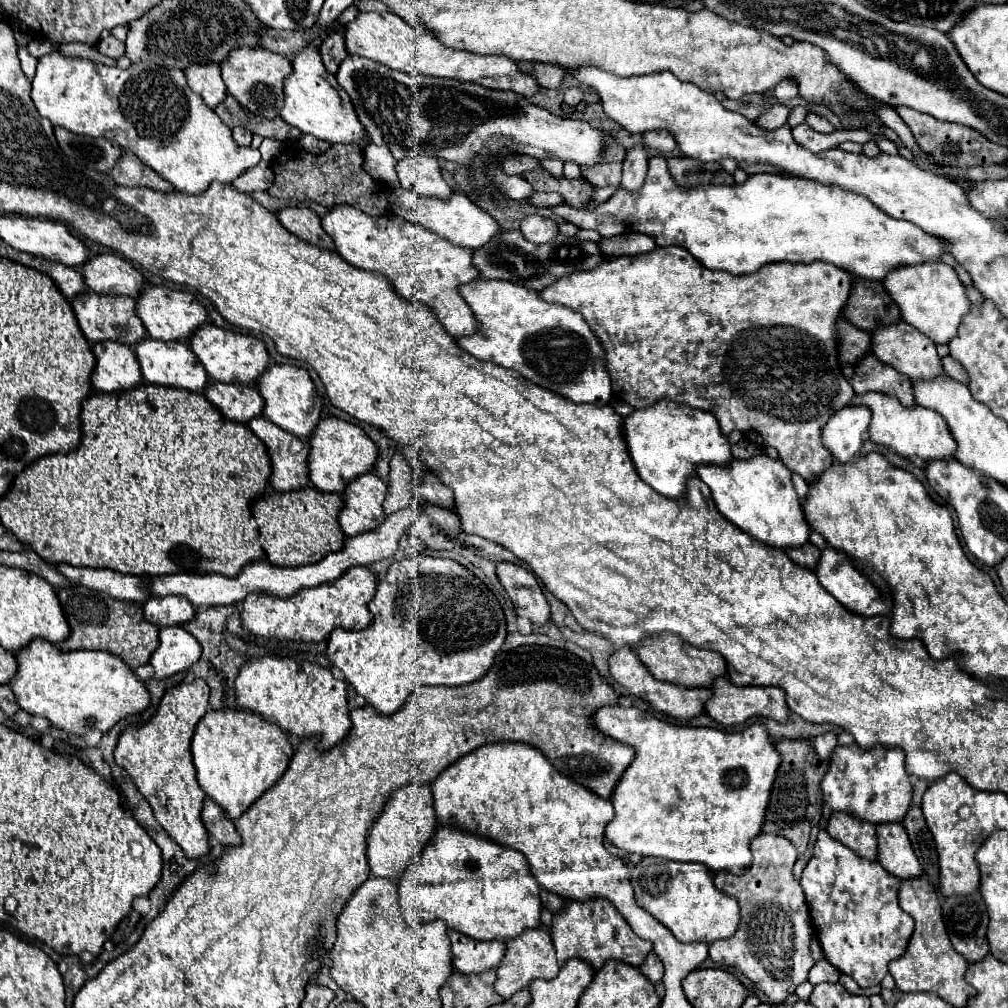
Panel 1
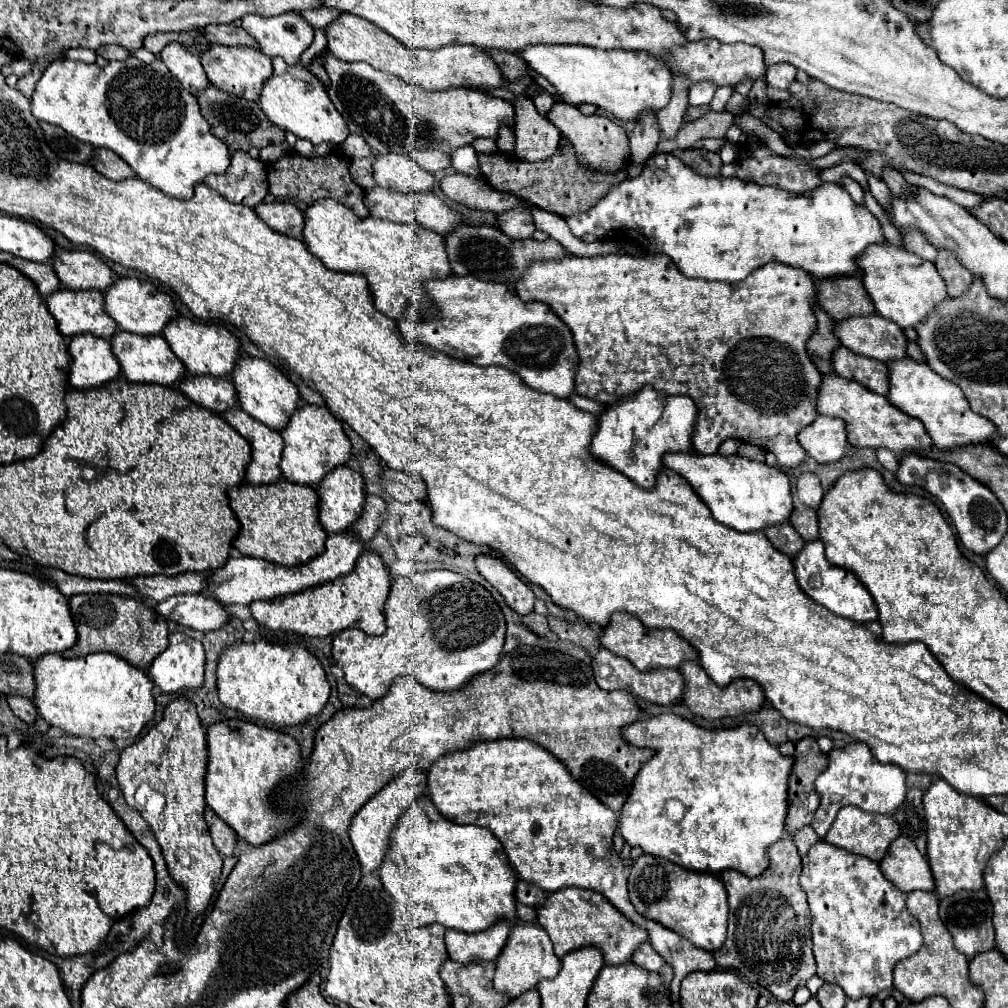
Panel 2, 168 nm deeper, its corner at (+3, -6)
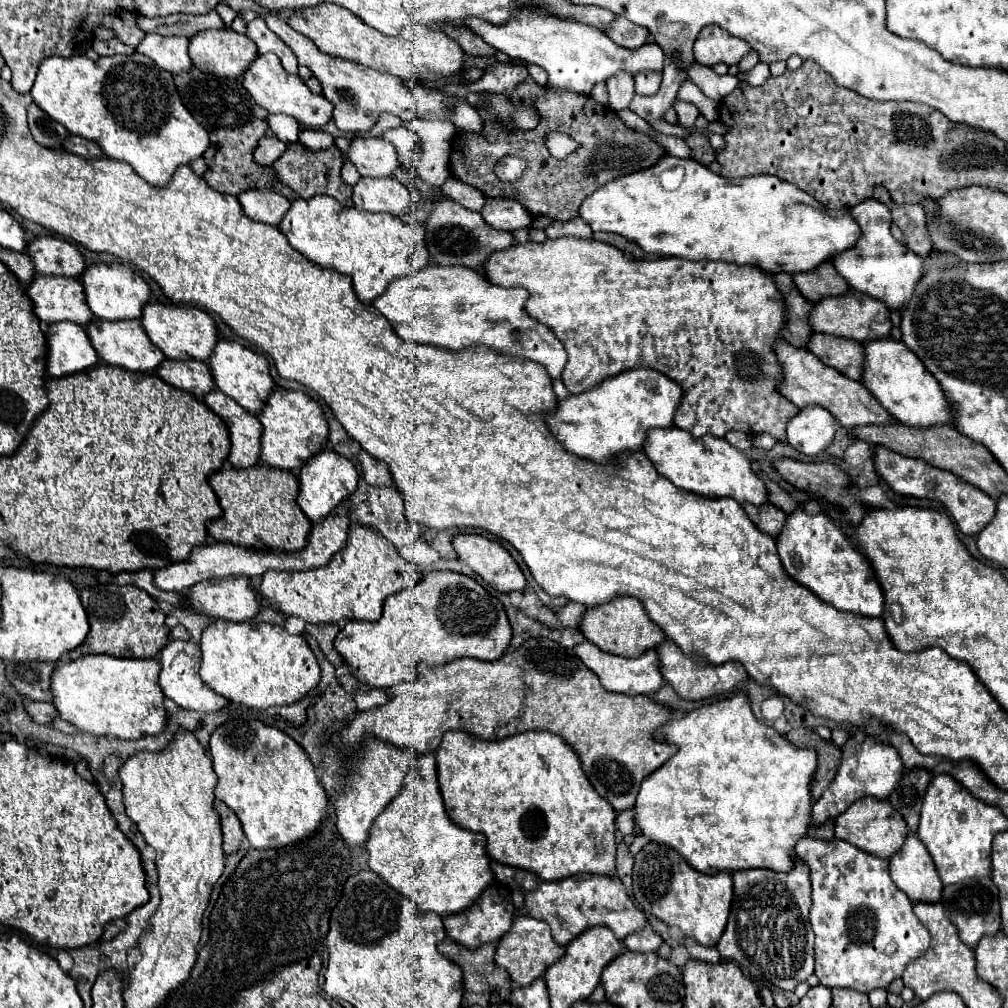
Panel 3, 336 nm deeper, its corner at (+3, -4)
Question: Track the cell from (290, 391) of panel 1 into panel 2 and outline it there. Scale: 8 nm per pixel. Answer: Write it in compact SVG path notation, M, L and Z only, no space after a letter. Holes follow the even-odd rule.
M242 356L232 372L232 384L236 386L240 408L272 430L284 430L302 400L298 386L292 384L272 362L262 358Z

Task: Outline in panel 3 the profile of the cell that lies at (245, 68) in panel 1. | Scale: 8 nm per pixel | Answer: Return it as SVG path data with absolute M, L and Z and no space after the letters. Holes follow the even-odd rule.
M224 28L194 34L188 44L188 54L192 64L200 70L208 70L220 78L240 78L258 50L246 34Z

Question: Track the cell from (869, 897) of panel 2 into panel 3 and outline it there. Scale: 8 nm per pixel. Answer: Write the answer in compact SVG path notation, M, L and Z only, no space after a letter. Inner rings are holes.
M802 838L796 844L796 854L810 866L812 872L810 924L816 934L814 960L816 976L822 986L852 988L858 992L888 988L892 980L902 976L908 962L920 958L930 948L930 932L912 912L912 900L892 882L886 858L872 856L844 840L818 838Z

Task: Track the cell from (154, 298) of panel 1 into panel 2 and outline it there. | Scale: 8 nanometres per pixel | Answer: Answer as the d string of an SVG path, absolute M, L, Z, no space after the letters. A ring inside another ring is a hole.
M118 278L112 288L104 292L104 300L106 312L120 324L120 328L138 336L158 336L178 316L174 300L168 292L162 292L152 282L142 282L138 278Z

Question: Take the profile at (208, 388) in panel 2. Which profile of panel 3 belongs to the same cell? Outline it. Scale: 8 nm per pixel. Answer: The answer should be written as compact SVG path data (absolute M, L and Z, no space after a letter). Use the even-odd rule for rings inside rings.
M166 358L156 368L156 374L170 386L186 390L200 400L204 398L204 394L214 390L212 374L202 360L168 360Z

